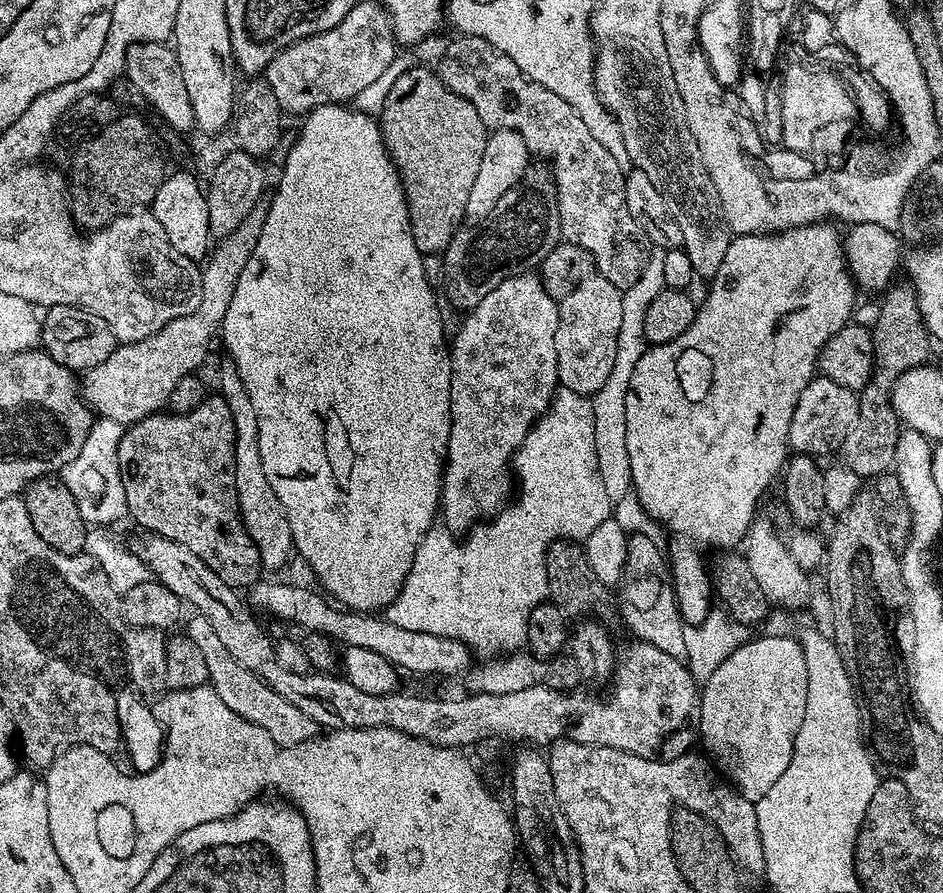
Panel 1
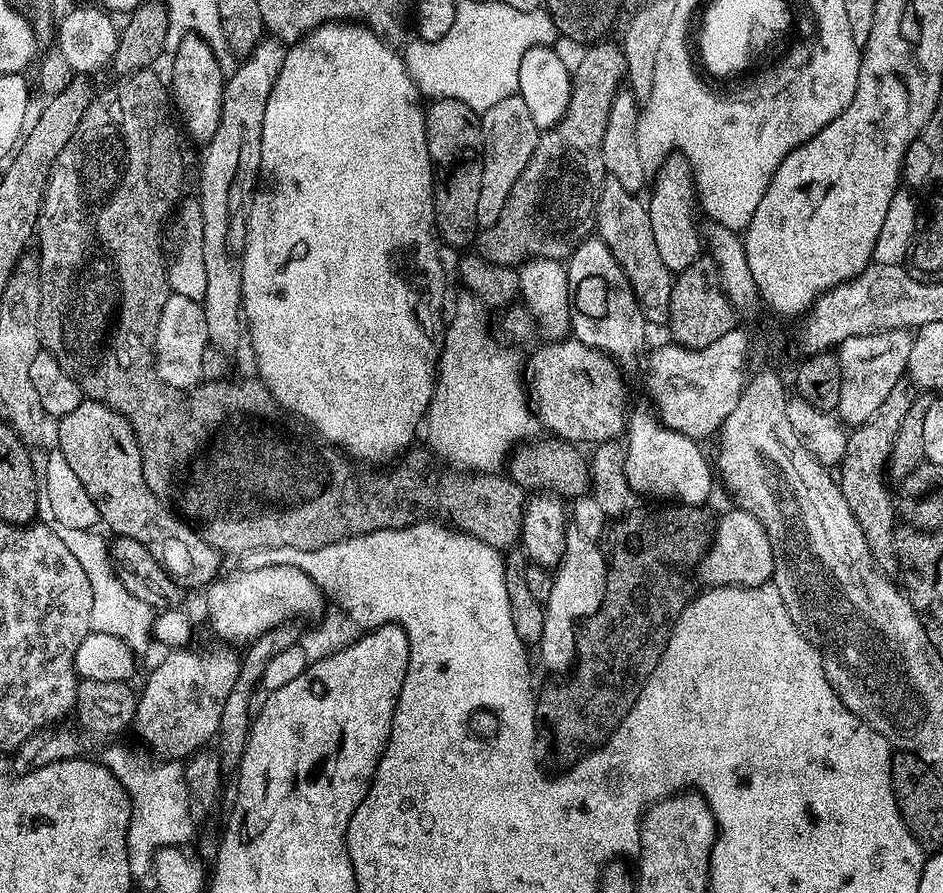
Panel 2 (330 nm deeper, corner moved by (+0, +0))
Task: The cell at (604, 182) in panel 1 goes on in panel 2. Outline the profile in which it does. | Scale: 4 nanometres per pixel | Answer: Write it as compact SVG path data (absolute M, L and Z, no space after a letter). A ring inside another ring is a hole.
M605 179L603 186L600 187L600 196L596 200L594 232L599 240L606 242L618 266L622 266L634 290L634 298L638 298L638 306L645 321L667 325L674 274L666 270L662 257L658 254L654 243L654 230L650 230L650 214L645 201L640 199L639 195L626 190L626 186L622 186L616 180Z

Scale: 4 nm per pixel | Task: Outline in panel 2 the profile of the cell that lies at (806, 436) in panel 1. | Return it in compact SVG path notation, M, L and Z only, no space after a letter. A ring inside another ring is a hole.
M895 328L889 332L875 332L865 336L846 338L838 345L840 369L842 370L842 394L838 394L836 412L845 425L855 426L866 422L882 406L882 401L894 390L894 386L905 379L913 333L907 328Z

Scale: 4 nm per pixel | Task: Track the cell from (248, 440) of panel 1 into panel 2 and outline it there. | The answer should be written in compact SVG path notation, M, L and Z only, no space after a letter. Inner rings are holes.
M264 38L239 61L233 72L224 81L224 97L222 98L222 118L218 122L218 130L214 138L207 141L204 158L200 162L200 193L198 199L202 206L202 263L206 265L206 298L202 301L206 314L206 330L211 347L219 348L225 354L232 351L242 340L242 270L240 261L228 249L228 231L232 228L232 207L243 205L249 199L260 174L262 158L262 118L266 114L266 102L270 98L270 90L278 78L278 70L282 70L286 45L275 38Z

